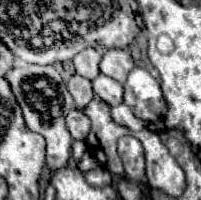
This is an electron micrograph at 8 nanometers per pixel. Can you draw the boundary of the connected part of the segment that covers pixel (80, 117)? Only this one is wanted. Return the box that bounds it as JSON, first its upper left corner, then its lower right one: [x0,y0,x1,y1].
[66,108,90,142]

